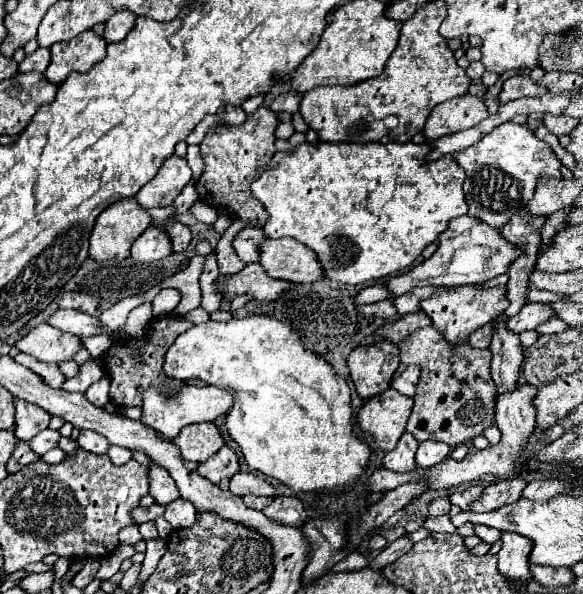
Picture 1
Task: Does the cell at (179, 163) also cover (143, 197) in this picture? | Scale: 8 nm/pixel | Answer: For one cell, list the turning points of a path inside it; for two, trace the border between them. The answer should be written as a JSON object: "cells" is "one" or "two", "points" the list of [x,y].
{"cells":"one","points":[[173,168]]}

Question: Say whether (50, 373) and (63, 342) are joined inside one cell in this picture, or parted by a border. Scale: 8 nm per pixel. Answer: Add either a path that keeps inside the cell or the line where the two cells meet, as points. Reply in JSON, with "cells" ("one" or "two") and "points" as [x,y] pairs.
{"cells":"two","points":[[20,352],[28,353],[29,355],[32,355],[33,357],[39,359],[39,361],[43,361],[43,363],[55,364],[59,366]]}

